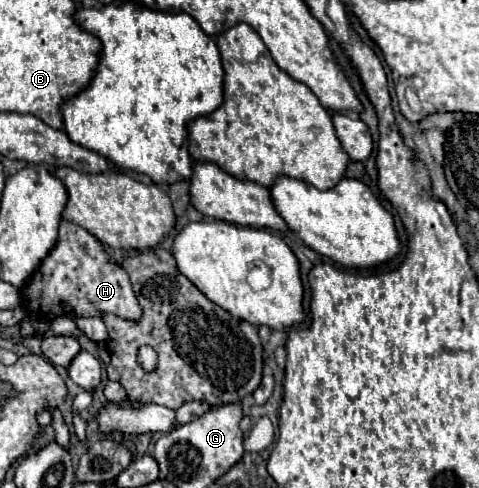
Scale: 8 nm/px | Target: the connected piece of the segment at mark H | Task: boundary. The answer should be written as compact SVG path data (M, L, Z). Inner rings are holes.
M70 221L60 223L58 243L22 287L22 307L32 319L46 323L62 315L100 317L114 313L128 321L142 317L128 273L118 263L110 261L110 255L92 233Z

